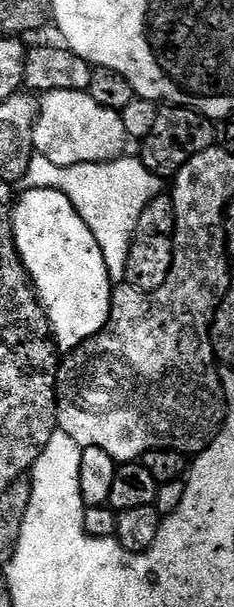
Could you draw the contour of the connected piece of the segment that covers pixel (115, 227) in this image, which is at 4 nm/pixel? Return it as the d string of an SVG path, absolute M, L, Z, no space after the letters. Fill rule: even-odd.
M110 161L105 166L110 170L110 175L102 175L102 191L94 191L91 187L82 186L82 183L74 183L74 175L70 175L70 167L47 166L46 171L31 170L28 179L38 186L35 188L49 189L63 196L69 191L74 191L69 202L86 223L98 248L102 250L111 284L122 285L126 283L126 266L130 256L130 242L134 239L134 226L140 213L150 202L152 192L136 176L122 175L121 167L117 162ZM106 179L110 179L110 183L106 183Z

